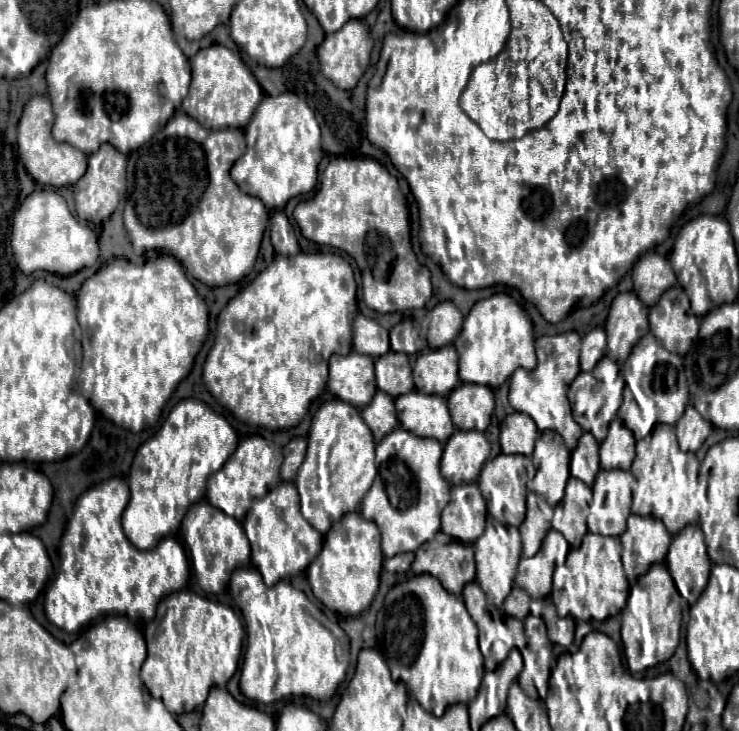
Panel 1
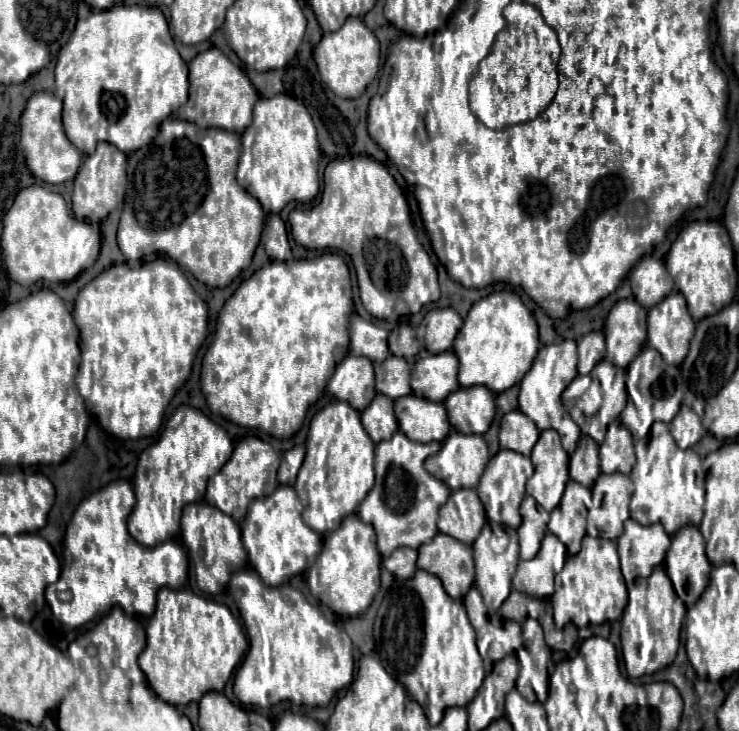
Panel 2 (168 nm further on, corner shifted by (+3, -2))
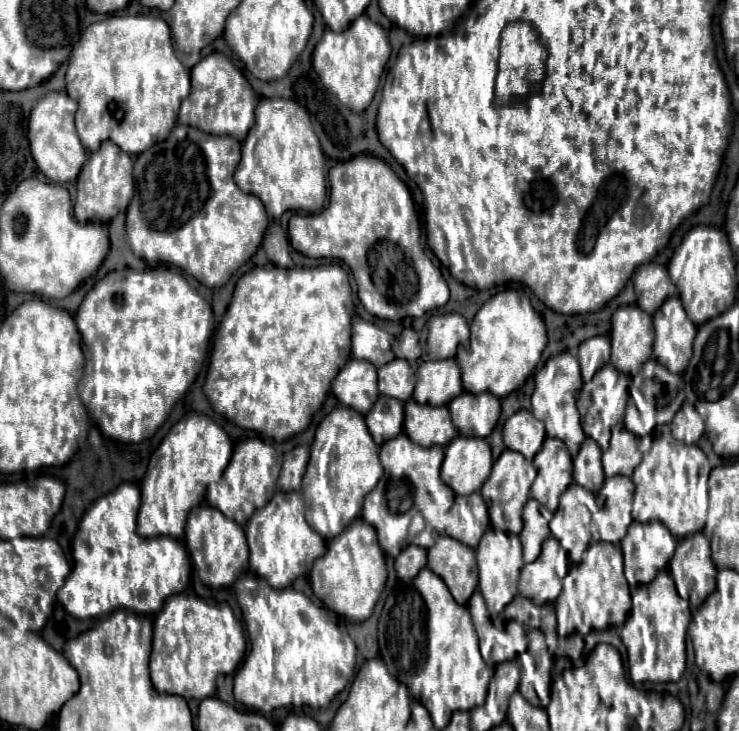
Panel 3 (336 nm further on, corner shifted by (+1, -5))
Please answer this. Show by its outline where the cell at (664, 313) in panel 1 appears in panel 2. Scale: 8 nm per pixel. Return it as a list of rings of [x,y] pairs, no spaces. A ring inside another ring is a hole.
[[[672,292],[648,312],[648,346],[658,350],[668,364],[680,364],[688,354],[695,328],[684,296]]]

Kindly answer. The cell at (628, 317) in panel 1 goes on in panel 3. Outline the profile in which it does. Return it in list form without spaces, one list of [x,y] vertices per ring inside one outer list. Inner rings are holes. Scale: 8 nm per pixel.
[[[636,305],[616,309],[612,315],[612,365],[626,373],[636,375],[640,367],[652,359],[654,327],[652,317]],[[648,323],[648,331],[646,331]]]

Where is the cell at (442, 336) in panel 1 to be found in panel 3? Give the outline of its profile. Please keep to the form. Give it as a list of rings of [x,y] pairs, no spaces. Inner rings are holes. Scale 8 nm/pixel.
[[[458,313],[432,315],[426,324],[428,330],[428,357],[450,359],[456,355],[458,345],[466,345],[470,331],[468,323]]]

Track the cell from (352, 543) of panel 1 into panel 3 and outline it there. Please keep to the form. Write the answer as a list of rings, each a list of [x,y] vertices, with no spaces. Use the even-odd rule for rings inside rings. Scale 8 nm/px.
[[[356,519],[350,527],[346,527],[338,537],[334,537],[328,543],[326,555],[322,555],[310,573],[310,583],[314,595],[334,613],[340,617],[346,617],[350,621],[366,621],[374,605],[384,589],[388,571],[384,561],[384,551],[378,545],[378,539],[374,535],[374,529],[362,521]]]

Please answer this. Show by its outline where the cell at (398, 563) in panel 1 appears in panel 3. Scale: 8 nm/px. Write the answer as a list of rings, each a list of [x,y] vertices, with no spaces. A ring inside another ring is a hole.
[[[408,545],[394,561],[396,573],[402,581],[412,581],[420,573],[420,569],[426,567],[426,561],[428,561],[428,551],[424,547]]]

